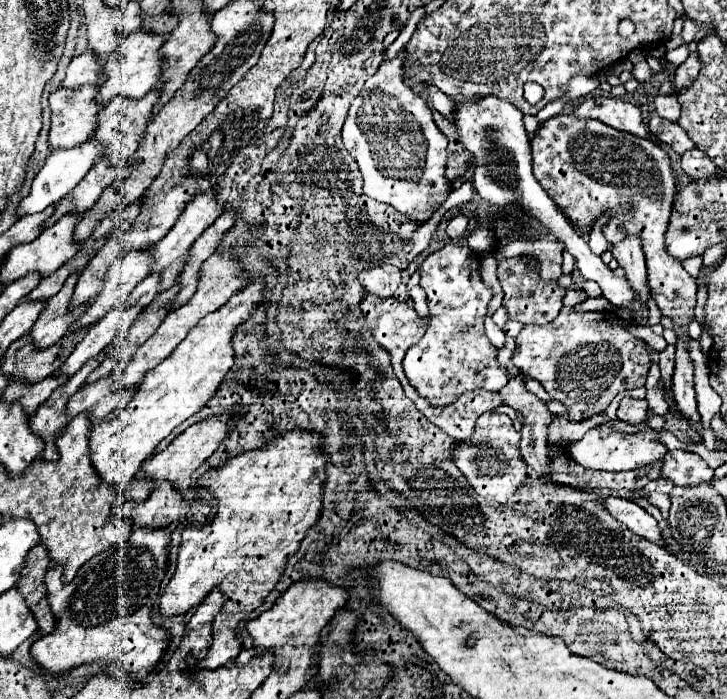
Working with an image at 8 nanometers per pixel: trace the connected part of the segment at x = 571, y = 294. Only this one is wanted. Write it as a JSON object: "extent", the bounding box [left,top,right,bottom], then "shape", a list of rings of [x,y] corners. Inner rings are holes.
{"extent":[563,289,587,307],"shape":[[[568,289],[566,295],[563,298],[563,305],[573,307],[579,302],[583,302],[587,298],[587,294],[582,290]]]}

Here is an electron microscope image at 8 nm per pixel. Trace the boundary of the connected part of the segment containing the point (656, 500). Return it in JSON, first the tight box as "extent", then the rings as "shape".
{"extent":[648,492,671,522],"shape":[[[654,492],[648,496],[650,505],[662,510],[663,519],[668,522],[668,510],[670,509],[671,502],[668,494]]]}

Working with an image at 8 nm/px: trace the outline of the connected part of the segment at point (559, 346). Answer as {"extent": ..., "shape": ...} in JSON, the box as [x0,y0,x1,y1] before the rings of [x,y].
{"extent":[511,308,649,422],"shape":[[[563,308],[559,316],[545,326],[525,326],[517,336],[517,348],[511,360],[513,366],[521,370],[521,374],[535,378],[551,398],[559,398],[559,394],[567,394],[563,404],[567,408],[569,420],[573,422],[581,422],[591,418],[593,414],[603,412],[621,390],[643,386],[649,370],[649,358],[643,340],[635,338],[621,322],[621,318],[609,310],[579,314],[579,312],[571,312],[569,308]]]}

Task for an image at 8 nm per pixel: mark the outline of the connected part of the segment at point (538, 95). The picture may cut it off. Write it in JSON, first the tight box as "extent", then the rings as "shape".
{"extent":[525,84,543,104],"shape":[[[525,84],[525,98],[529,104],[537,104],[543,98],[543,88],[539,84]]]}

